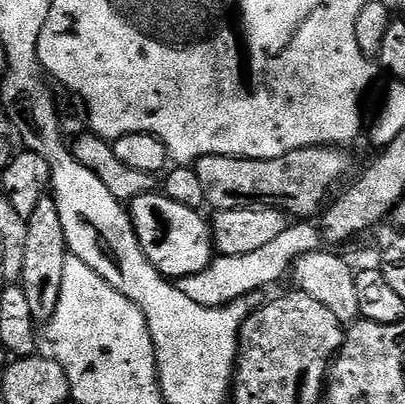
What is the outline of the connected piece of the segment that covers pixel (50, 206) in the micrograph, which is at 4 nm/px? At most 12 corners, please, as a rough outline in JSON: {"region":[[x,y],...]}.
{"region":[[55,198],[27,220],[18,286],[37,325],[51,323],[70,252]]}

